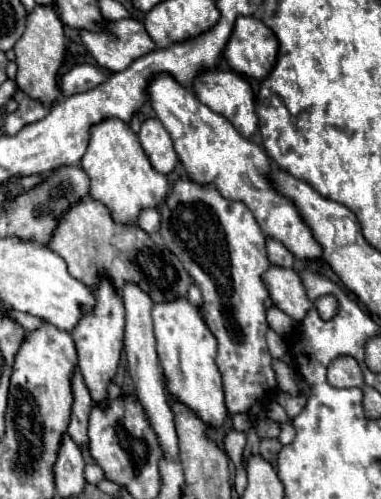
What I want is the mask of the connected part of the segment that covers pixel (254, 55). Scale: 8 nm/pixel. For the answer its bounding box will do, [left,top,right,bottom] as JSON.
[224,16,278,78]

